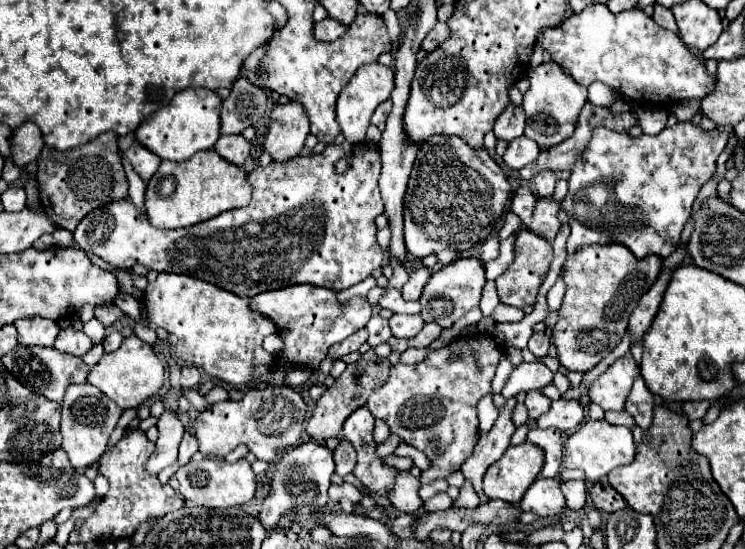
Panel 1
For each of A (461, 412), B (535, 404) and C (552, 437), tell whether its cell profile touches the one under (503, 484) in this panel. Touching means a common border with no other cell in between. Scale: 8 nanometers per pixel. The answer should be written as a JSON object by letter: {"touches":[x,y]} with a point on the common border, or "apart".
{"A":"apart","B":"apart","C":{"touches":[542,452]}}

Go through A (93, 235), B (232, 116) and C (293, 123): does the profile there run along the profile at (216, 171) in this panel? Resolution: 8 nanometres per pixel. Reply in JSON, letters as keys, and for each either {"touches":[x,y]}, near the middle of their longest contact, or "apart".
{"A":{"touches":[204,220]},"B":"apart","C":"apart"}

